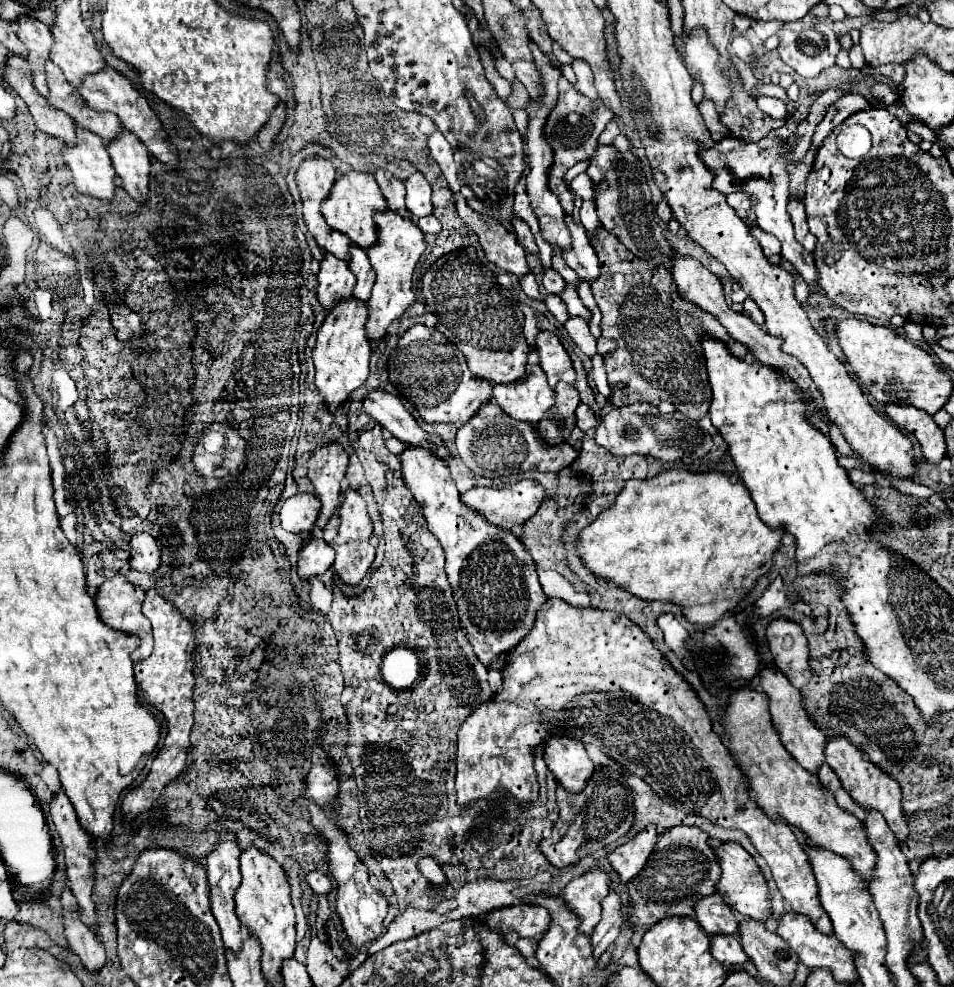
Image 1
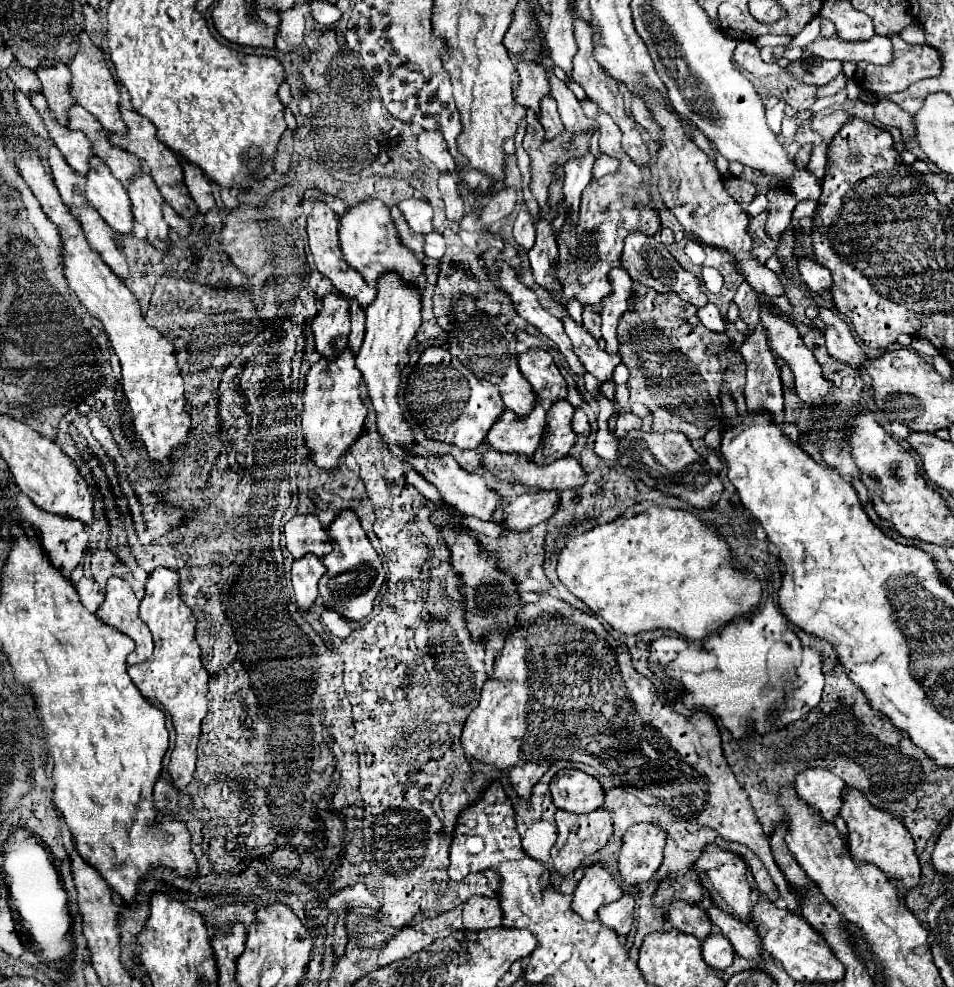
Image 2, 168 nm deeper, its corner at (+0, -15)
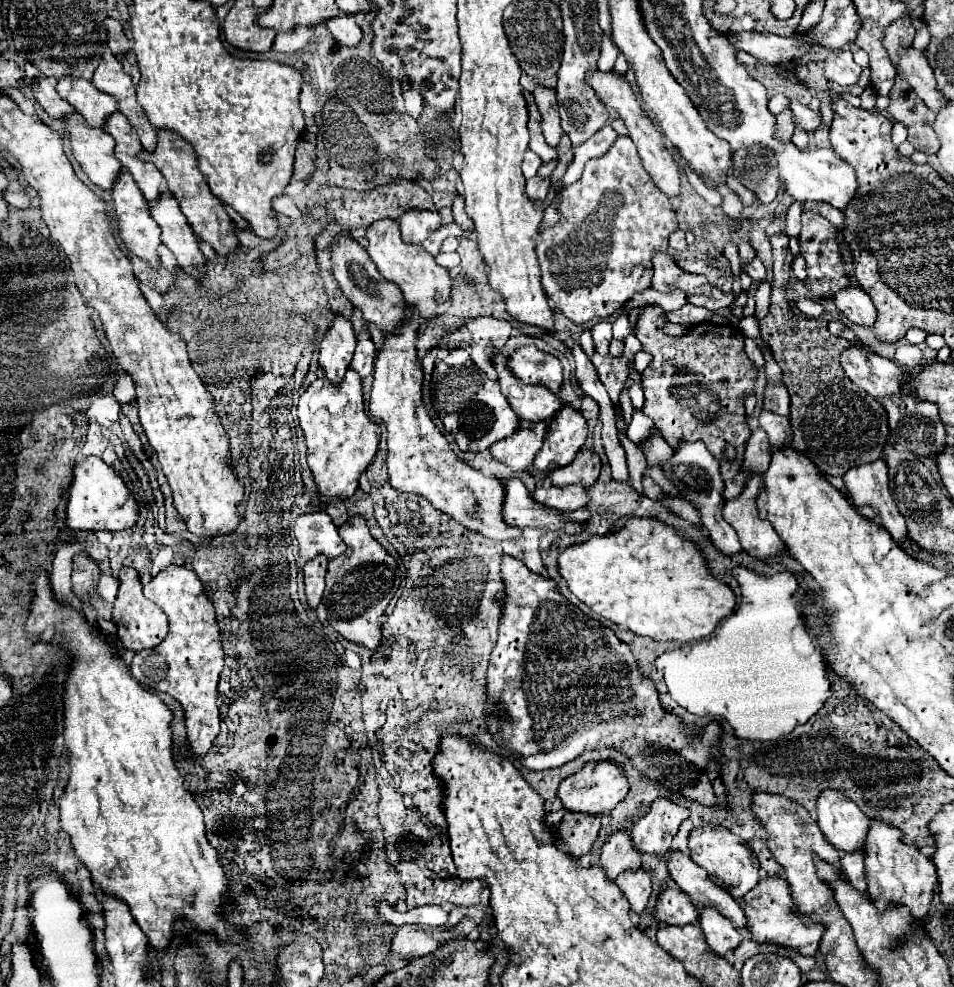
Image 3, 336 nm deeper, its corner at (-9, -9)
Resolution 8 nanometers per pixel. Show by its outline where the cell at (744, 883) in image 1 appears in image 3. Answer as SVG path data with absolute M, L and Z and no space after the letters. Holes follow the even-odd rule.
M708 824L708 826L702 826L702 828L694 828L688 836L688 848L690 848L692 860L696 864L700 864L710 878L722 880L730 886L730 894L736 902L742 902L742 896L748 890L752 890L760 880L758 862L756 862L754 854L740 842L740 838L736 834L732 834L724 826Z

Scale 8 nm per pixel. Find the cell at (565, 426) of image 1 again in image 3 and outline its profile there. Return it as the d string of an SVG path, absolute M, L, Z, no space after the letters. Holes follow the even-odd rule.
M564 406L548 424L542 450L536 454L530 474L536 480L544 480L552 470L568 466L582 444L586 442L588 426L584 416L570 406Z

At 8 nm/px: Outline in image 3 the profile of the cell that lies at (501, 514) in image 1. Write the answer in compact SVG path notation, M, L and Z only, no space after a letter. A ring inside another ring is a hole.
M552 484L540 486L532 492L532 498L548 508L556 508L562 512L572 512L578 508L584 508L588 502L588 492L582 486L566 486L556 488Z

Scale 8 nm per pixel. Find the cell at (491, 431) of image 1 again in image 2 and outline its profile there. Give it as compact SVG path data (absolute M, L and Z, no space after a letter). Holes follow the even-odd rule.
M483 442L479 452L481 452L481 468L485 472L491 472L497 480L503 480L509 484L525 484L525 486L533 486L533 488L541 488L541 490L567 490L567 488L577 488L577 486L585 484L585 480L587 480L581 464L571 456L563 456L561 460L555 460L553 464L539 466L539 464L533 464L527 456L493 452L493 448L489 448L489 442Z

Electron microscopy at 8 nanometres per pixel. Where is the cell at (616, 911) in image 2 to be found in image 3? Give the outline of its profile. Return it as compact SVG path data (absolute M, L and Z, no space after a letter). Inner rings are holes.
M644 868L628 870L626 874L620 874L614 882L620 886L620 890L624 892L624 896L628 898L630 910L636 912L636 914L640 914L646 908L648 898L652 894L650 874Z

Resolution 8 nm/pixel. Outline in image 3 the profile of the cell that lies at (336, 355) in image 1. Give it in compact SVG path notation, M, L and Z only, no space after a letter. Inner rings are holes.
M348 370L346 378L342 380L340 386L332 386L330 382L326 386L324 378L318 378L300 396L298 420L300 420L300 428L304 432L304 440L306 440L306 448L308 448L306 462L308 462L308 468L312 470L312 476L318 484L318 492L322 496L330 496L330 498L350 498L350 496L354 496L354 492L358 490L358 478L374 462L376 452L378 452L378 442L380 442L380 426L364 410L362 384L360 384L358 374L354 370Z

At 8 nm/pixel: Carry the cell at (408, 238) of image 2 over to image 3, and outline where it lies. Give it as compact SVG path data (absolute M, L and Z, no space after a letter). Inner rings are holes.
M456 224L440 226L434 234L430 234L430 236L422 242L422 246L424 246L424 250L426 250L426 252L430 252L432 256L438 256L442 242L444 242L448 236L460 236L460 234L462 234L462 230L460 230Z

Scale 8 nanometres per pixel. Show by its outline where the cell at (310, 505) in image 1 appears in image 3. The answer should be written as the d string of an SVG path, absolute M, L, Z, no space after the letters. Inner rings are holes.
M326 512L298 516L294 522L294 536L298 541L300 558L306 562L318 554L338 558L346 550L338 528L330 522Z

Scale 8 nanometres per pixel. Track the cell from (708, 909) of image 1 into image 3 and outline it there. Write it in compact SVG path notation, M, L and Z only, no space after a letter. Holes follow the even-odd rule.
M668 888L658 896L658 904L654 906L654 918L658 924L670 926L686 926L700 920L696 906L690 904L688 896L676 888Z

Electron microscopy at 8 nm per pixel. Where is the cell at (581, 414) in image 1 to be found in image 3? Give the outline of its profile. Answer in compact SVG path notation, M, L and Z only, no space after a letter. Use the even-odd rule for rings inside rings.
M582 396L582 406L580 406L580 412L586 420L590 418L596 418L598 416L598 404L590 398L590 396Z

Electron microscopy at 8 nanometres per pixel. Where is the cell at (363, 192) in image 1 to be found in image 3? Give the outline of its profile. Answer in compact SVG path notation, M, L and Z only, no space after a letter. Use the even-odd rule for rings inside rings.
M396 220L374 222L366 232L364 248L370 254L370 258L374 260L374 264L378 266L378 272L386 280L400 286L404 300L410 302L410 306L414 306L418 310L418 314L422 314L424 320L432 320L438 316L436 314L438 304L446 302L450 298L450 290L452 290L452 280L448 276L448 270L438 266L434 256L430 256L426 250L422 250L422 246L412 246L412 244L402 242Z

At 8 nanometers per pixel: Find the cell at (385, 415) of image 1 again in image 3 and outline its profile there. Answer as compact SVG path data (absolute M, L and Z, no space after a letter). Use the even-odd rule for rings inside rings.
M506 480L506 500L504 500L504 520L518 528L536 528L540 532L562 530L566 534L582 534L586 530L584 522L566 518L560 510L550 510L536 502L526 486L518 480Z

